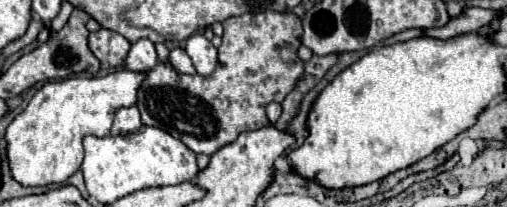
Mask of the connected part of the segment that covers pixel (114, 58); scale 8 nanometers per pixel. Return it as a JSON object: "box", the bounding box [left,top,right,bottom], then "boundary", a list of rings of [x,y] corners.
{"box":[90,28,130,68],"boundary":[[[100,28],[90,34],[90,50],[100,62],[108,62],[114,68],[120,68],[130,52],[130,42],[112,30]]]}

